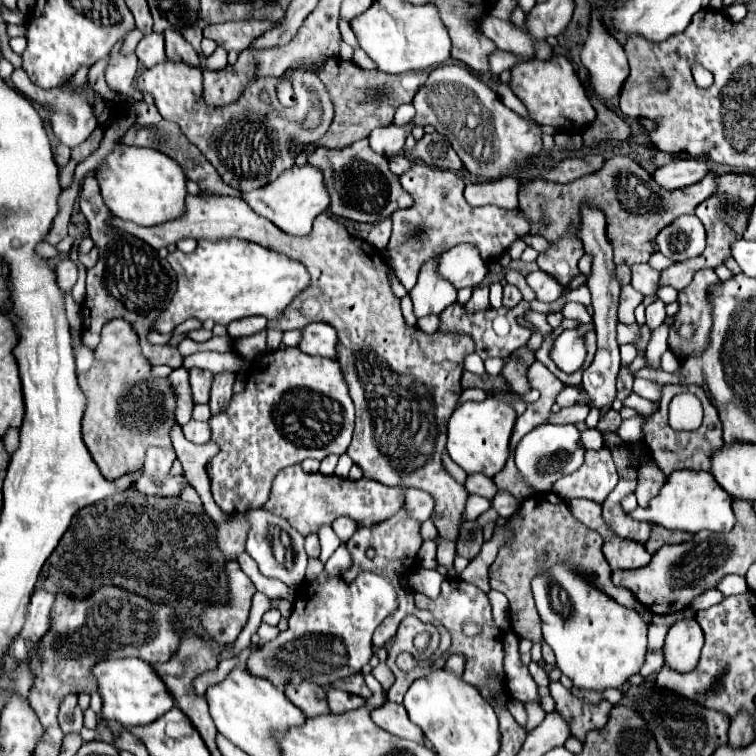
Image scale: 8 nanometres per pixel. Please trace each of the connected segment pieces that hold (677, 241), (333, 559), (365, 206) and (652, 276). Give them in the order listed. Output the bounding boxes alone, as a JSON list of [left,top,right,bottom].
[[657,215,705,261],[325,545,351,575],[307,139,413,223],[631,263,661,295]]

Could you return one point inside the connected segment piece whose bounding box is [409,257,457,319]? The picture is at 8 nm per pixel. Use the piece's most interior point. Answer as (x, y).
(431, 295)

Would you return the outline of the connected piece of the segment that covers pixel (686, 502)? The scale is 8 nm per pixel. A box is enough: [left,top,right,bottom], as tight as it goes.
[631,469,735,533]

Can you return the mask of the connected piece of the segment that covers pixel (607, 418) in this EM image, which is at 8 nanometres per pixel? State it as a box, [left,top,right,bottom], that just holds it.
[597,409,623,431]

